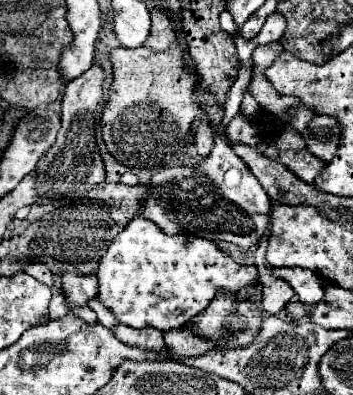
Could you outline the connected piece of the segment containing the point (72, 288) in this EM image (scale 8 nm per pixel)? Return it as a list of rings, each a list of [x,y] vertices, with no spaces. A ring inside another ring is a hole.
[[[63,274],[61,292],[65,296],[65,304],[73,314],[75,308],[83,308],[89,304],[89,298],[97,296],[97,276],[79,276],[79,274]]]

